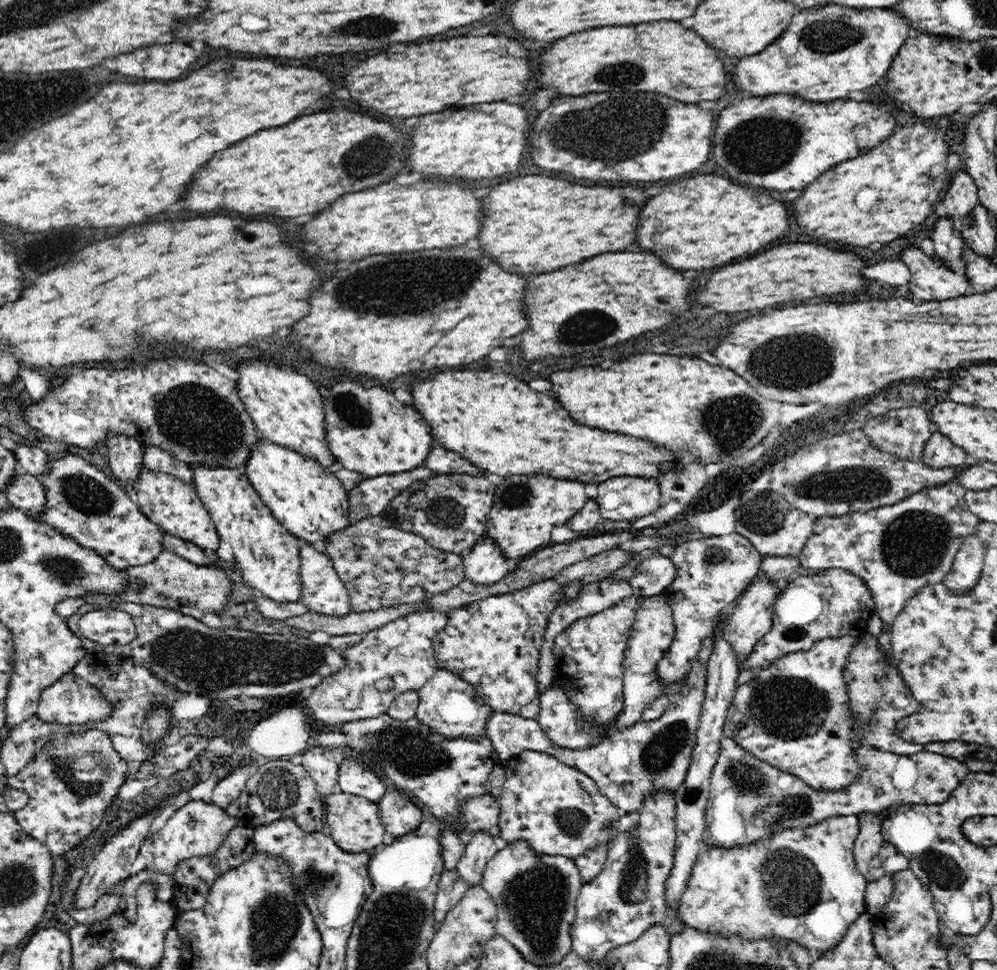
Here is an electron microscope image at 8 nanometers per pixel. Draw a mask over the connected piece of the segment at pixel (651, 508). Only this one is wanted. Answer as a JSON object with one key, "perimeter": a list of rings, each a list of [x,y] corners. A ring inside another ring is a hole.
{"perimeter":[[[616,477],[597,485],[601,516],[610,524],[630,524],[658,510],[660,491],[655,479]]]}

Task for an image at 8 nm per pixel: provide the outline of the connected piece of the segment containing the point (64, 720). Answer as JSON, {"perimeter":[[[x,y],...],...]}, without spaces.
{"perimeter":[[[75,673],[66,674],[54,682],[40,697],[37,714],[44,722],[62,723],[64,725],[87,723],[106,719],[111,706],[88,682]]]}

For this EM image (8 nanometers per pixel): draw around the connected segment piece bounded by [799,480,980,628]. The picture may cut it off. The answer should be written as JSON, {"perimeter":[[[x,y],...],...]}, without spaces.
{"perimeter":[[[954,480],[949,482],[947,485],[939,486],[936,488],[926,489],[922,492],[913,494],[908,497],[905,501],[899,502],[898,504],[892,506],[883,506],[879,509],[869,510],[868,512],[852,513],[846,517],[838,518],[815,518],[815,525],[811,537],[807,540],[804,550],[800,553],[799,561],[801,566],[804,568],[810,568],[810,570],[815,570],[816,573],[823,573],[824,571],[830,569],[844,569],[851,571],[852,574],[861,576],[866,584],[872,589],[872,594],[874,595],[877,604],[877,614],[879,614],[888,624],[888,628],[892,622],[892,618],[904,608],[904,602],[910,598],[910,596],[916,594],[916,590],[922,588],[922,586],[928,586],[928,584],[938,584],[942,583],[942,578],[950,572],[952,564],[954,562],[955,556],[960,550],[961,542],[970,534],[976,533],[976,526],[979,521],[979,516],[974,514],[965,502],[965,494],[968,488],[962,485],[960,482]]]}

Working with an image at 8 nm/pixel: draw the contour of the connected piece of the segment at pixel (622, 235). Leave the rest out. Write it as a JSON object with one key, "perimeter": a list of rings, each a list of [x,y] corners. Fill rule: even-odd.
{"perimeter":[[[544,176],[512,178],[482,196],[478,244],[508,274],[550,272],[590,256],[628,248],[644,202],[638,188],[586,188]]]}

